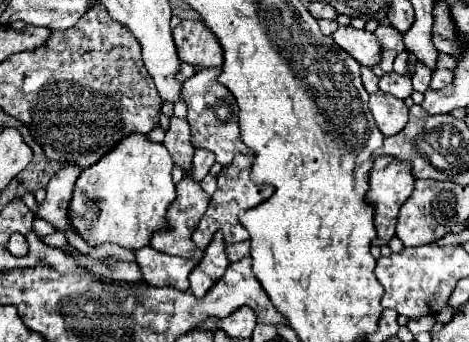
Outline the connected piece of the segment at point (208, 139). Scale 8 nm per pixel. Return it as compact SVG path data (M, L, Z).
M209 68L197 70L189 80L183 82L181 100L187 104L187 122L191 126L191 142L195 148L207 148L217 156L221 166L227 166L237 152L249 154L251 150L243 144L239 134L239 106L233 94L225 90L217 80L211 78Z

